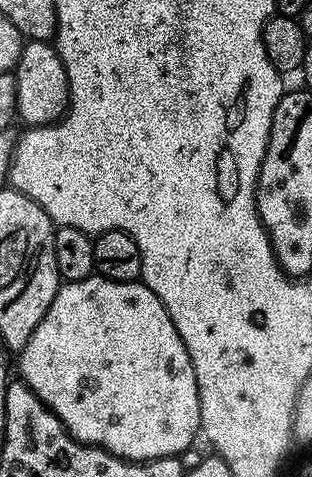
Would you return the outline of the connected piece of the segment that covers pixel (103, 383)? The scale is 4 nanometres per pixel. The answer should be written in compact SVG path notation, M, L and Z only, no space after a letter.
M95 274L84 280L70 280L61 283L60 289L54 294L54 302L50 302L50 310L38 322L34 334L30 334L30 342L18 353L20 360L19 379L24 381L30 390L40 401L51 410L64 424L64 429L80 444L91 444L94 448L105 448L110 454L120 456L123 460L157 460L167 456L179 457L192 443L196 436L201 435L200 426L200 395L198 394L198 382L194 374L194 366L166 306L151 292L142 282L131 280L130 282L114 282L105 276Z

